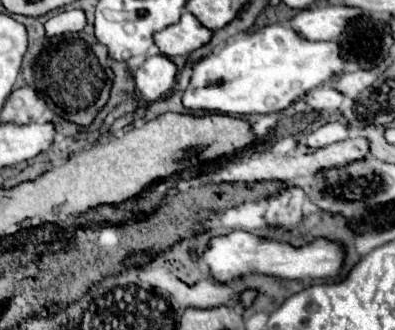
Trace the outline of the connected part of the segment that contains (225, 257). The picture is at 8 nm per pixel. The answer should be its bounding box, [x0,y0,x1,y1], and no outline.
[201,231,343,281]

